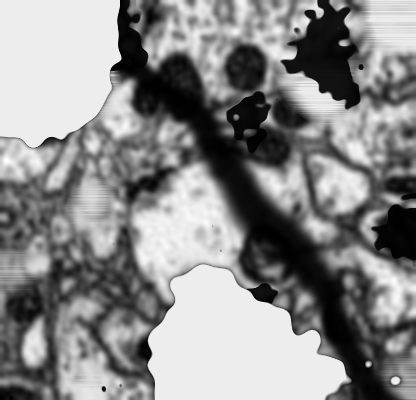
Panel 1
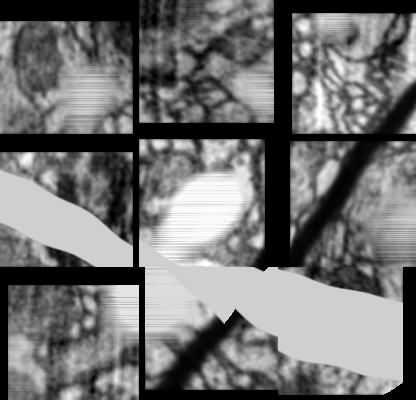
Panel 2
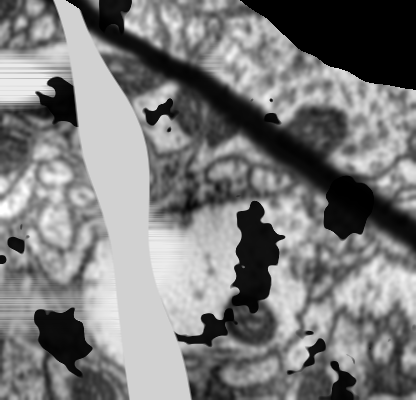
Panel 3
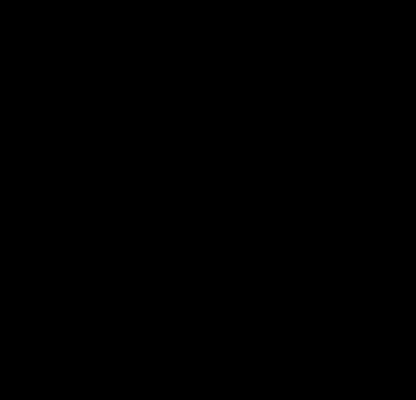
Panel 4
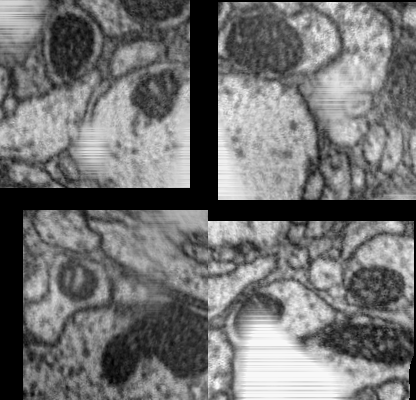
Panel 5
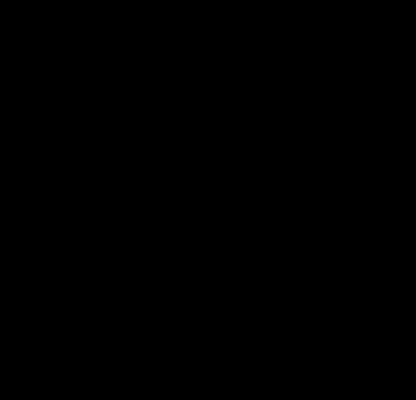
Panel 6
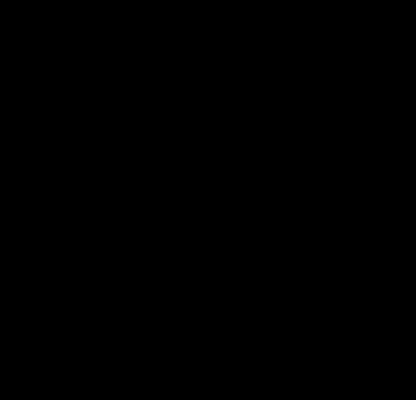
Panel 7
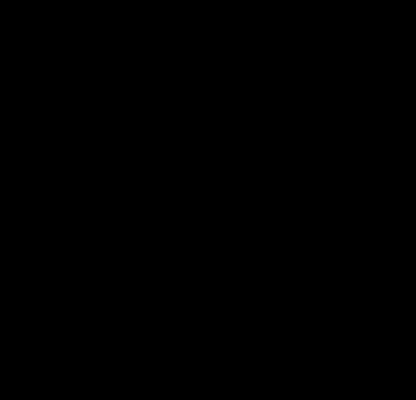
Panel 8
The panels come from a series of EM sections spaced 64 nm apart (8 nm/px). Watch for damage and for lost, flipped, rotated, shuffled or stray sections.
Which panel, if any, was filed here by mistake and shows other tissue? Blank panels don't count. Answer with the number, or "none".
2

